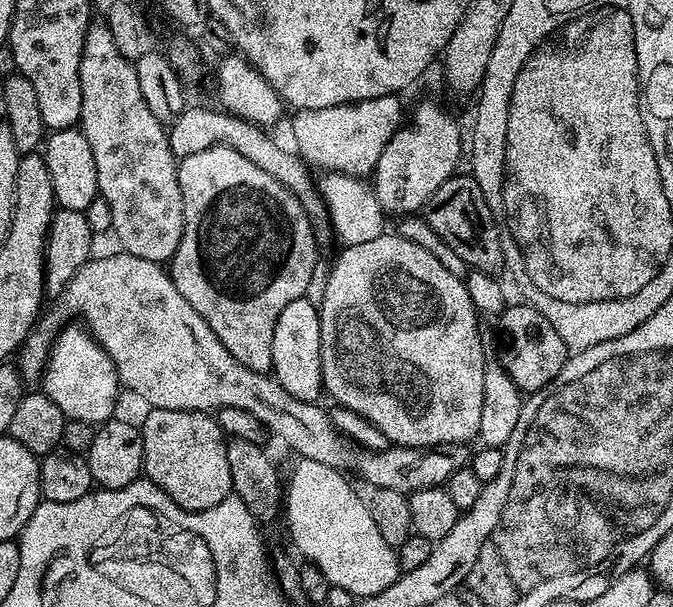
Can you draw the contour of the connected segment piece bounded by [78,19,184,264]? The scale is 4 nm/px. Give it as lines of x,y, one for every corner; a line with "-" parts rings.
93,19
88,25
80,59
80,85
82,110
78,127
84,133
86,142
90,142
98,174
99,195
112,211
112,232
120,239
119,247
155,264
171,261
184,233
184,203
178,182
178,157
170,150
165,125
154,118
154,114
150,114
150,106
146,106
146,98
142,98
135,63
122,58
114,42
114,34
103,19

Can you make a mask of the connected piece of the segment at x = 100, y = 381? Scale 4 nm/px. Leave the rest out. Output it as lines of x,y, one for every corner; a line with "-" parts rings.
68,324
57,333
49,349
42,390
62,410
65,419
101,424
115,415
119,376
104,348
85,327
78,326

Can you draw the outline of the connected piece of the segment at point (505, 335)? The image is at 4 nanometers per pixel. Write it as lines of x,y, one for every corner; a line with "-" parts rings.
527,302
505,307
498,317
500,323
499,365
508,372
521,393
531,394
551,384
568,361
570,349
558,338
558,330
542,318
537,308

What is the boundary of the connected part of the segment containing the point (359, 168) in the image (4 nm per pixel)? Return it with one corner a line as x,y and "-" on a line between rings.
400,98
360,100
358,103
330,107
300,108
292,115
292,136
300,158
322,170
346,173
348,176
371,175
382,150
400,127
404,113

